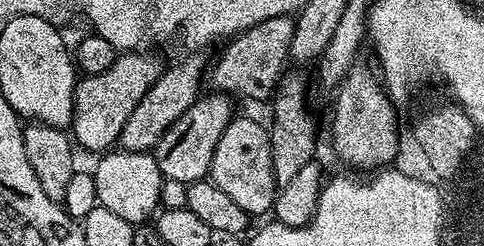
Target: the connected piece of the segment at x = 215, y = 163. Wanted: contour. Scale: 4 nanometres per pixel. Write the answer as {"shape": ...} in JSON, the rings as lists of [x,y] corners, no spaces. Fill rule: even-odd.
{"shape":[[[233,117],[226,132],[222,132],[222,140],[218,140],[218,148],[214,148],[210,180],[249,216],[268,214],[273,209],[278,187],[271,166],[271,140],[265,124],[263,126],[252,118]]]}

